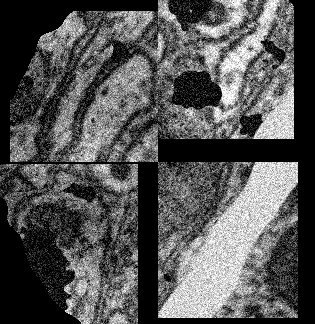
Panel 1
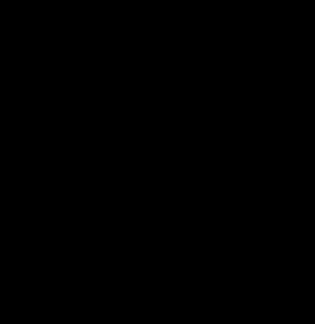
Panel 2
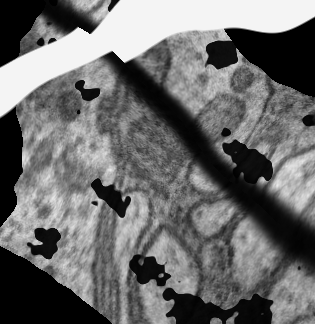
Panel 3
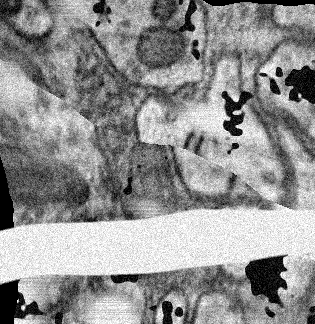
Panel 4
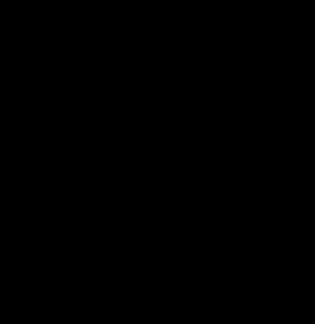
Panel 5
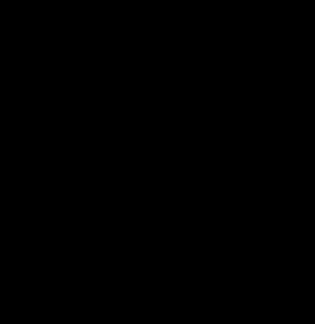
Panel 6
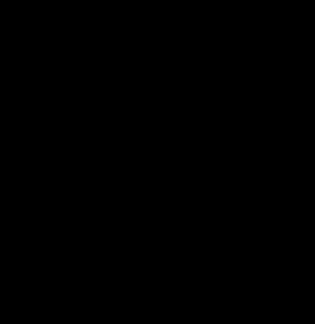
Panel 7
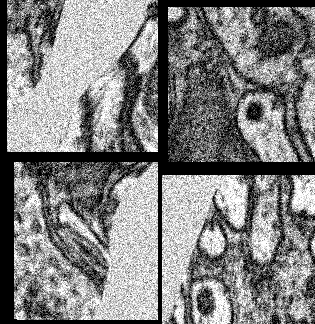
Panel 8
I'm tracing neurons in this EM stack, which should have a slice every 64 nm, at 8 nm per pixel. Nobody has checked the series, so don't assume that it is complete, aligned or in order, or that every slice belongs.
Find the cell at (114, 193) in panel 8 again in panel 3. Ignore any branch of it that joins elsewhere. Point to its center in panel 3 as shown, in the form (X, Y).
(209, 217)

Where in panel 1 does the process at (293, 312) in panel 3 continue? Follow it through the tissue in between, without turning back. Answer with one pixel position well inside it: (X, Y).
(125, 24)

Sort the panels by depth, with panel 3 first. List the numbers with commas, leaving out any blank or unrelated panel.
3, 4, 1, 8

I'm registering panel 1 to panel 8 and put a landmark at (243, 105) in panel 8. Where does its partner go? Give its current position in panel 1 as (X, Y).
(125, 184)

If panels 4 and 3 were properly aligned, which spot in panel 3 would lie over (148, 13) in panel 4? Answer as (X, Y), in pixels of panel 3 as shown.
(226, 78)

